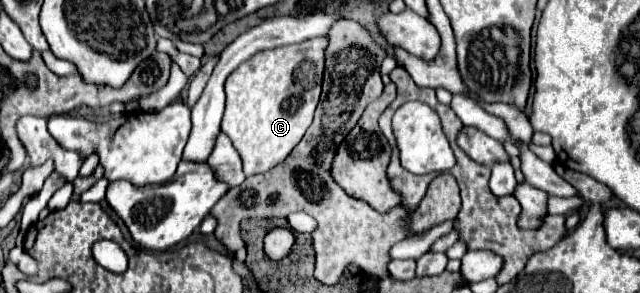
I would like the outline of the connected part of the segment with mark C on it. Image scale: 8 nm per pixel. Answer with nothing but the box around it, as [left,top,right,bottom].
[221,43,323,177]

